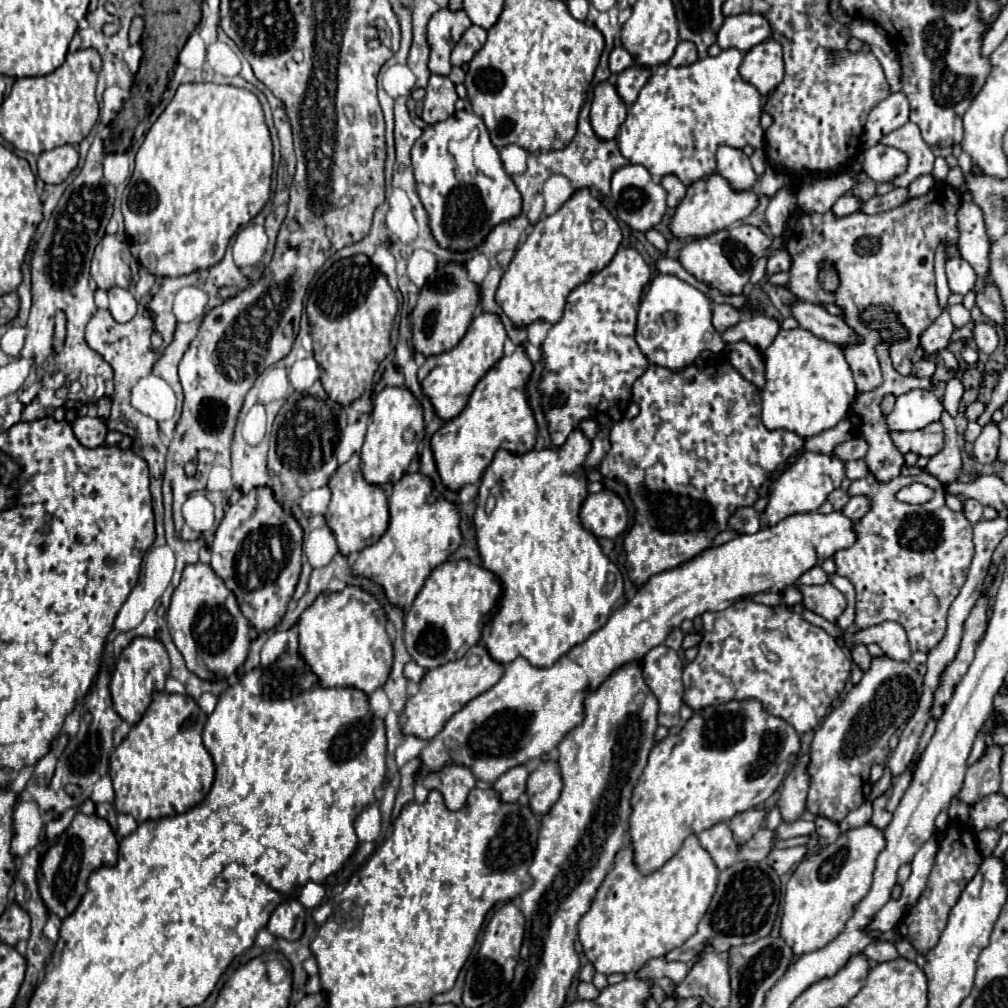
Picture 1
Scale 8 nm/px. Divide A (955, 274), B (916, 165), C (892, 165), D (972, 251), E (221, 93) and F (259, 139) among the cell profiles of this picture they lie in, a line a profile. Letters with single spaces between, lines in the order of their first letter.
A
B
C
D
E F

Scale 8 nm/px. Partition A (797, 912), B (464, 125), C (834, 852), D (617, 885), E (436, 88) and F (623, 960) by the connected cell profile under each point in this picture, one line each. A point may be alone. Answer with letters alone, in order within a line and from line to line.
A C
B
D F
E

